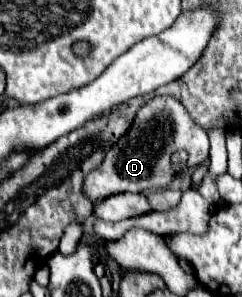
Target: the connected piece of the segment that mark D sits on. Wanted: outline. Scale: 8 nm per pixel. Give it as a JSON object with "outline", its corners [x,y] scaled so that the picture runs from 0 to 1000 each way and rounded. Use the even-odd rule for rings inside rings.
{"outline":[[[636,323],[562,377],[545,431],[438,512],[413,566],[355,593],[347,646],[372,680],[388,680],[479,646],[603,646],[694,633],[752,559],[785,566],[860,539],[860,498],[860,451],[793,418],[793,391],[777,391],[769,364],[736,350],[727,330]],[[752,505],[777,512],[777,539],[760,552],[719,552],[711,519]]]}

